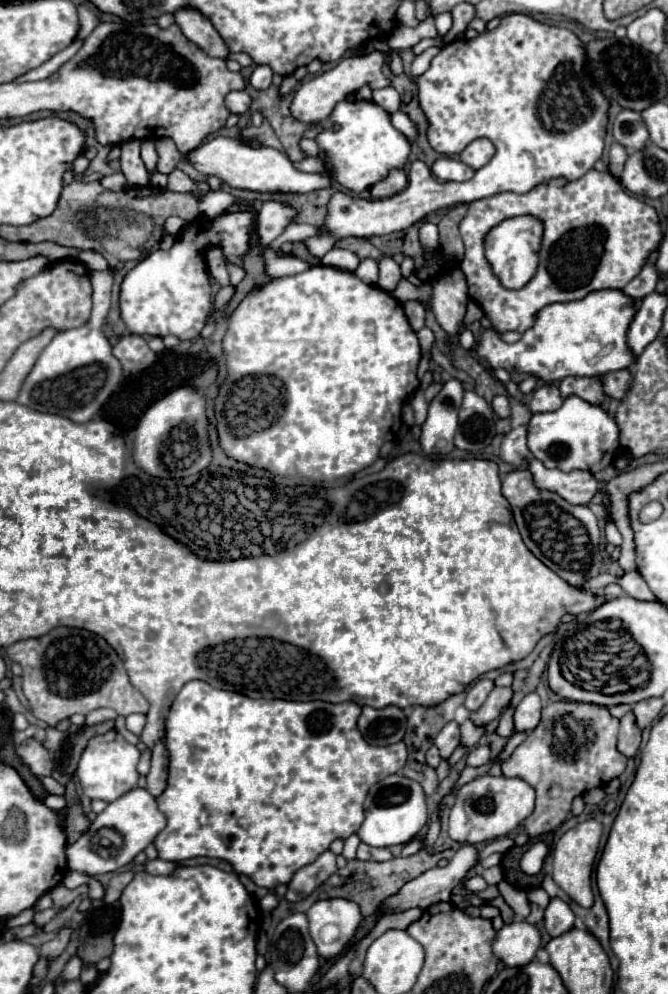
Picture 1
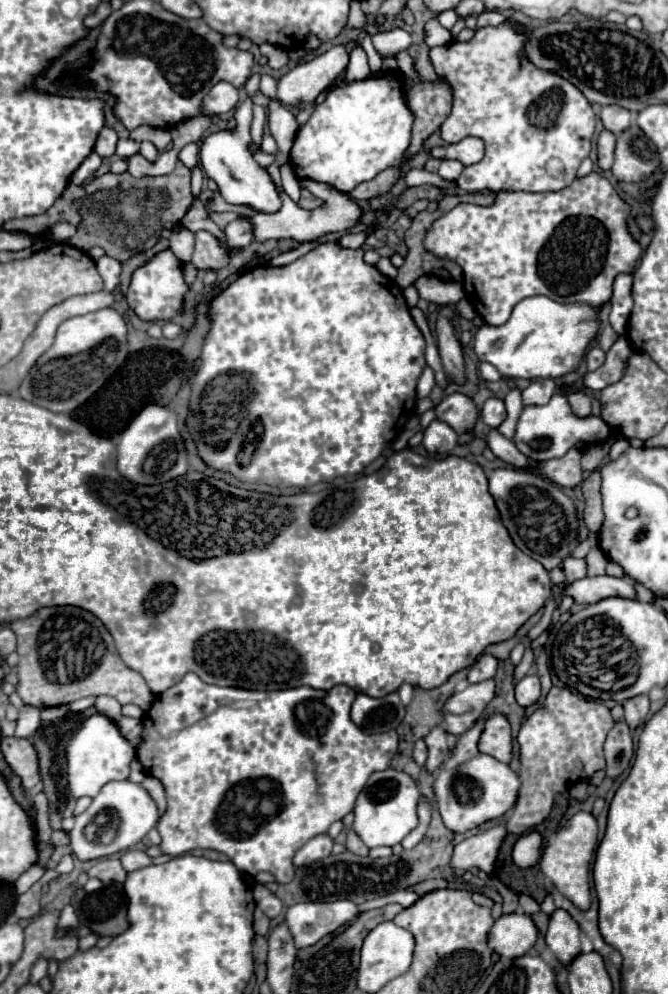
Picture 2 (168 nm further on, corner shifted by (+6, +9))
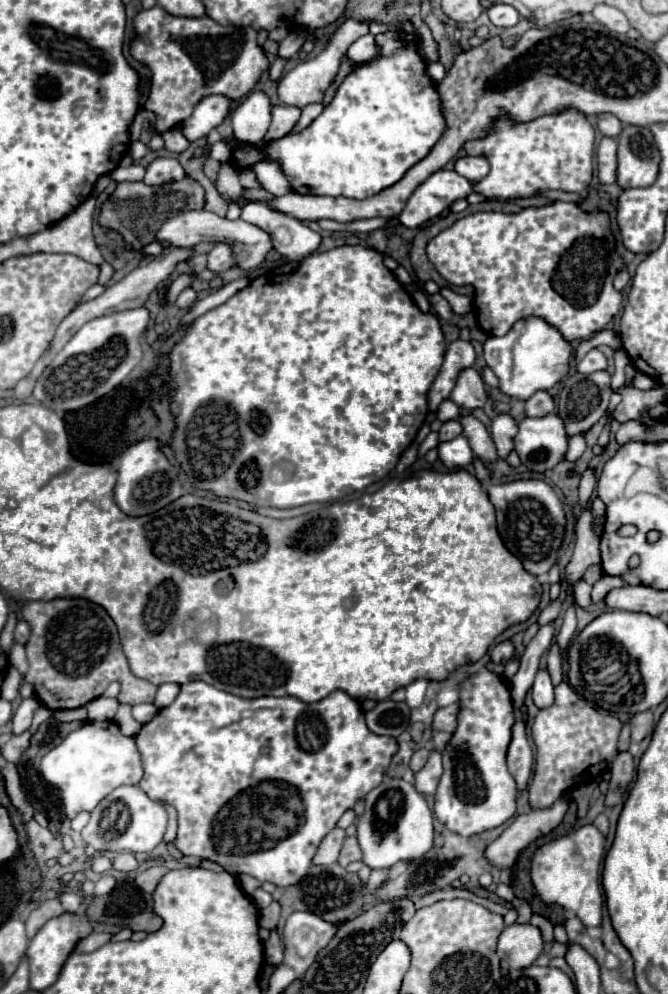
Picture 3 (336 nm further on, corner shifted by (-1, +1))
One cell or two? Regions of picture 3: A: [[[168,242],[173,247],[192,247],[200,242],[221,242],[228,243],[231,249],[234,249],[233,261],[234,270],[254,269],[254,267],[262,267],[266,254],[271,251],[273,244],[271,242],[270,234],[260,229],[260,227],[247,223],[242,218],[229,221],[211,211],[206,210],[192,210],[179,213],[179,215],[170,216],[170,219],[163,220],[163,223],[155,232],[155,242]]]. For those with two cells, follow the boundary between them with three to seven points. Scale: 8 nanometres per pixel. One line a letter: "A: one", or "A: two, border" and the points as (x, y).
A: one

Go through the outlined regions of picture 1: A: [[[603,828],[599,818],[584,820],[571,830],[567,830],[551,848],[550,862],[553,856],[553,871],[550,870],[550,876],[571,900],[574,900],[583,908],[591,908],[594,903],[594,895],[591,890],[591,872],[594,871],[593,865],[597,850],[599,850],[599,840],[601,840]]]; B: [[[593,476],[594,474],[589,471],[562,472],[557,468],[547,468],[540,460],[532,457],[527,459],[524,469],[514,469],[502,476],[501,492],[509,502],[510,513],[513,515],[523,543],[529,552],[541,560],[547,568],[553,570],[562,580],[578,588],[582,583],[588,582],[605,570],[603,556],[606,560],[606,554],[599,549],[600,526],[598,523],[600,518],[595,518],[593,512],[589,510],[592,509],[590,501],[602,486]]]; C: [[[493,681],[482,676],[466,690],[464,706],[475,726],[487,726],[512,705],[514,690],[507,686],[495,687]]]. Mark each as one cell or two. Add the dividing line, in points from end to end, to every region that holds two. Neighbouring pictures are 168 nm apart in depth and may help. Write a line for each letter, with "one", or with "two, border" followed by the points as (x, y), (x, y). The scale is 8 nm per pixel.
A: one
B: two, border (525, 467), (532, 481), (541, 489), (554, 491), (571, 503), (590, 506)
C: two, border (494, 686), (484, 702), (475, 710), (469, 711)

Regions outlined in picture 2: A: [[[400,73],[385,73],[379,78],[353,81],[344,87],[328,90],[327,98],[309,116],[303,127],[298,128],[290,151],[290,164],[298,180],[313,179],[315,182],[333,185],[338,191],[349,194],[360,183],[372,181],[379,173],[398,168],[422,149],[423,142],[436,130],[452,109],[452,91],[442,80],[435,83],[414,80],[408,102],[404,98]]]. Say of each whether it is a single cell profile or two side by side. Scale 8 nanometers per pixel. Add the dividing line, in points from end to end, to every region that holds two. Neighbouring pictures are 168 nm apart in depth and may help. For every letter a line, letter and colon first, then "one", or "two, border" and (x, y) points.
A: two, border (408, 102), (407, 106), (412, 114), (412, 125), (411, 139), (405, 154), (406, 158)

